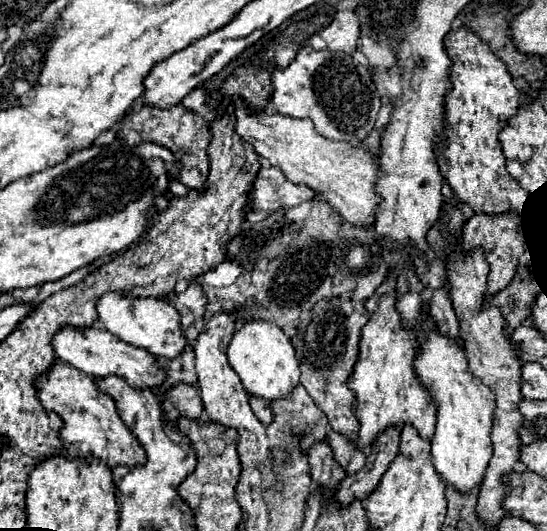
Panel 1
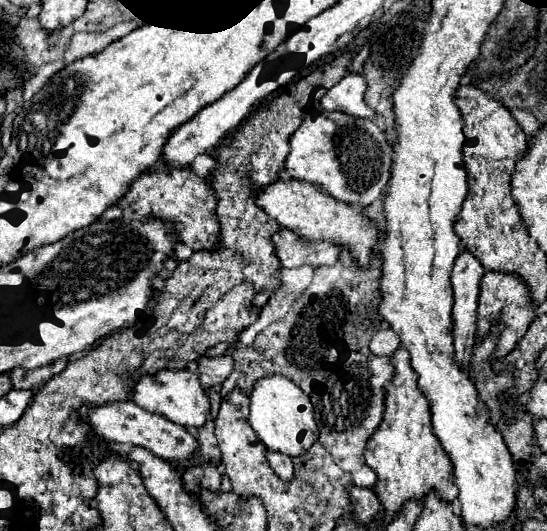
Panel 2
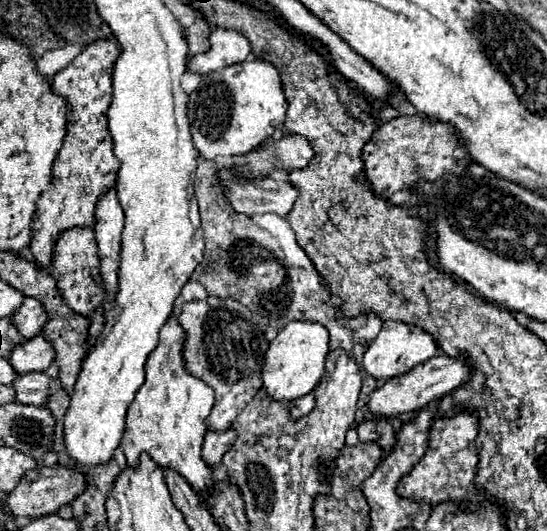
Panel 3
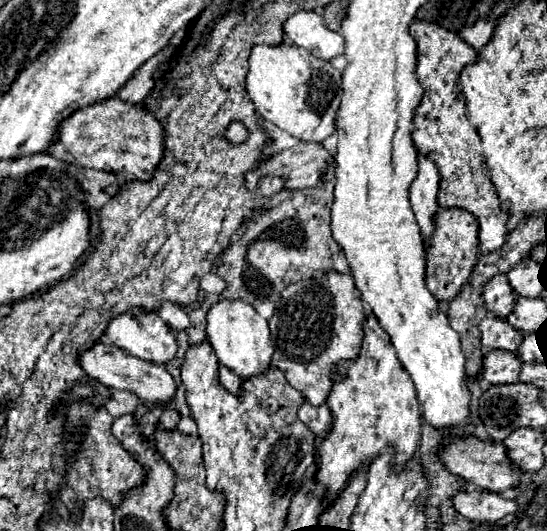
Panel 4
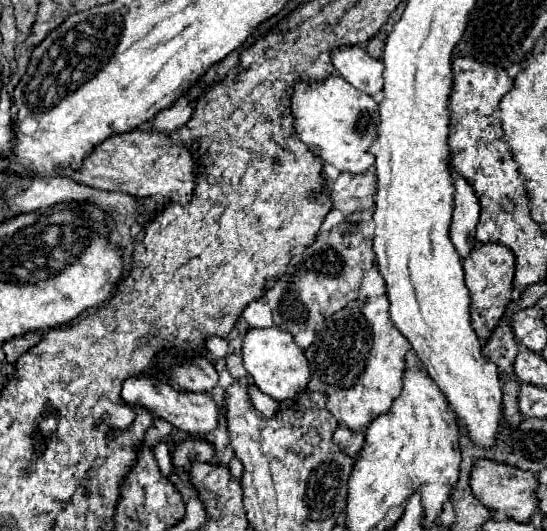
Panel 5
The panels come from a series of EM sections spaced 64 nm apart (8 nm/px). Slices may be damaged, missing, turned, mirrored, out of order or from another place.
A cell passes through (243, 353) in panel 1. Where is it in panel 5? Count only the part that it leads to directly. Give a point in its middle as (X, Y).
(278, 366)

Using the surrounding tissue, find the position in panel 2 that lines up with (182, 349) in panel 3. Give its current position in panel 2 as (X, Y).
(391, 399)

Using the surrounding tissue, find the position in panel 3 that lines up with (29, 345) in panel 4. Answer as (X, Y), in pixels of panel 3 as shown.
(509, 360)

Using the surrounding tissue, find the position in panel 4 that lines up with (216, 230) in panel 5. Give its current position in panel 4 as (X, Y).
(174, 202)

